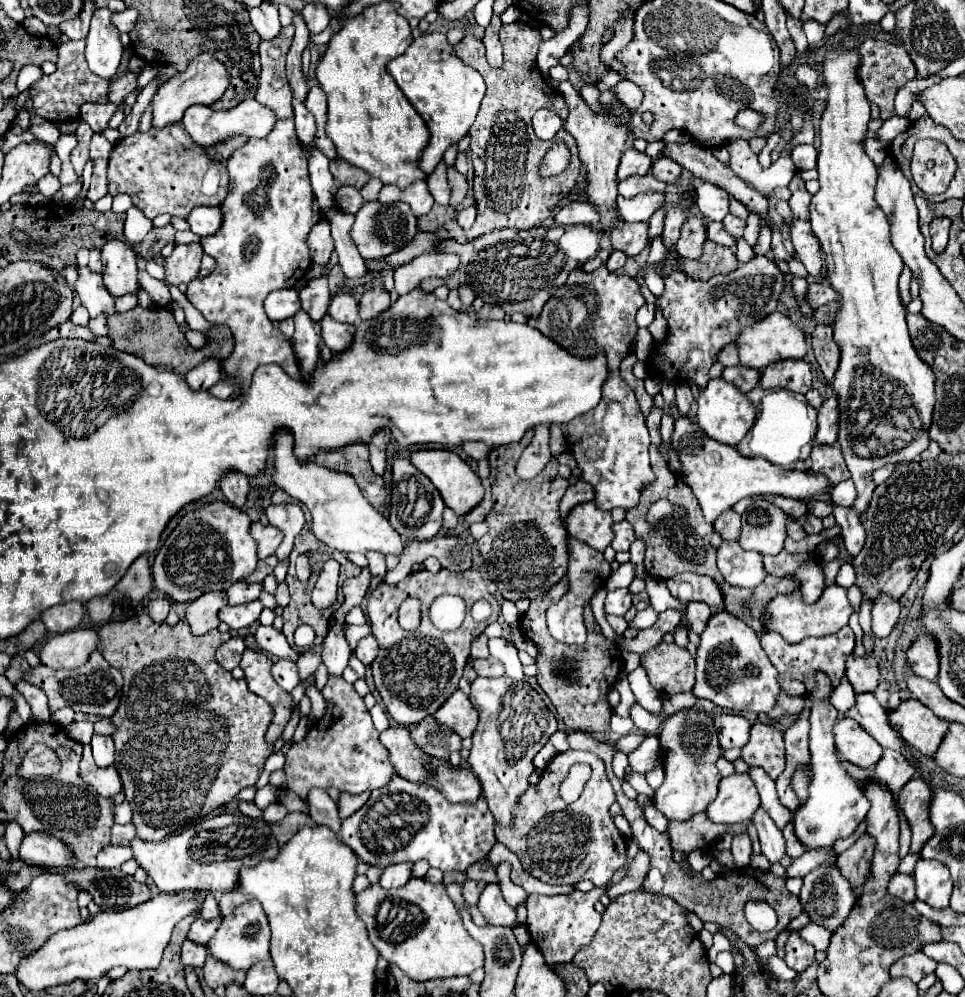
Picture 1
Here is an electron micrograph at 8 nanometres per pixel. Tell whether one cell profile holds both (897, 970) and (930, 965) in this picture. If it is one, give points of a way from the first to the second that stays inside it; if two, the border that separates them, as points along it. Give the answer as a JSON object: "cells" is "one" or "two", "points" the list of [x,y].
{"cells":"one","points":[[916,963]]}

